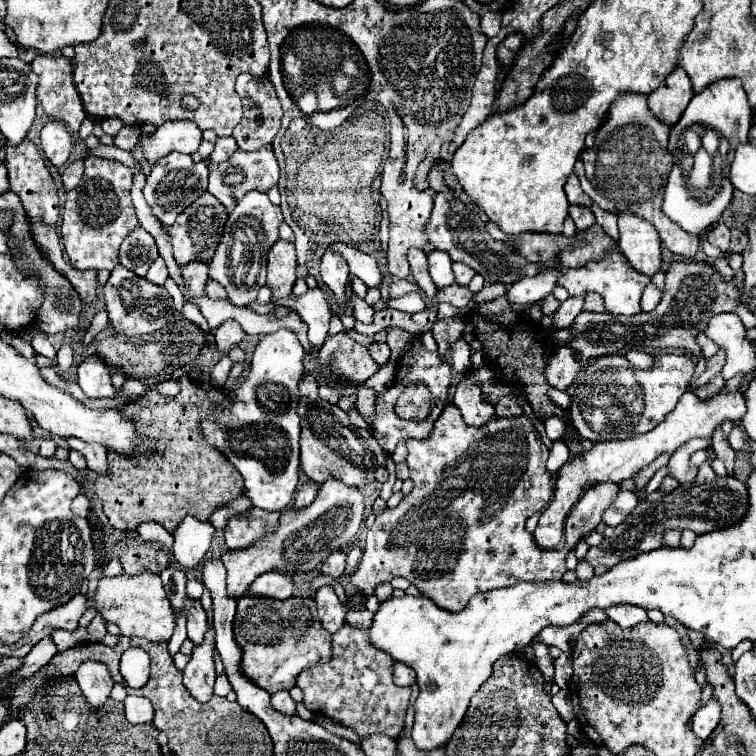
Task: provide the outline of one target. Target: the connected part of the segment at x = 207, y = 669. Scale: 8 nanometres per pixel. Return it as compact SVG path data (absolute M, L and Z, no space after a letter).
M209 626L203 644L193 648L191 660L183 670L183 684L201 704L209 702L213 696L215 684L215 666L213 666L213 646L215 646L215 630Z

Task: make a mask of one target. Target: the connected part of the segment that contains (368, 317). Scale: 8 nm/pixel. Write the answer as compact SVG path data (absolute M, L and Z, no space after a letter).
M357 294L351 296L351 308L353 308L353 316L363 322L363 324L371 324L373 322L373 314L375 314L375 308L369 306L365 300L361 300Z

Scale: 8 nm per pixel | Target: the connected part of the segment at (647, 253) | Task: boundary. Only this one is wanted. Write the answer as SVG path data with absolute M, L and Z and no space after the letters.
M619 212L619 246L637 272L653 276L661 270L661 240L647 220Z

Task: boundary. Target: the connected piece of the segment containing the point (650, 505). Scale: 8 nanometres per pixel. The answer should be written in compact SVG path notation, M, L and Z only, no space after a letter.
M709 462L699 466L699 474L693 482L679 484L673 492L659 500L645 500L635 506L623 524L615 528L613 536L607 536L599 546L591 546L585 554L585 562L593 568L613 568L621 560L629 560L643 552L651 552L663 546L663 534L667 530L693 530L695 534L707 534L717 528L727 528L737 524L747 512L747 486L731 476L717 476Z

